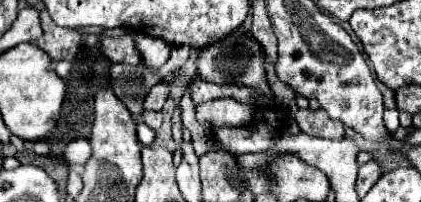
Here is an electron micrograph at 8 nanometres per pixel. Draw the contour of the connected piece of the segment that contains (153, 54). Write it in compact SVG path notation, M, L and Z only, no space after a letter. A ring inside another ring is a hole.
M133 34L133 40L137 42L137 48L143 56L145 66L163 66L169 60L171 46L165 40L157 40L153 36L143 36L143 34Z

